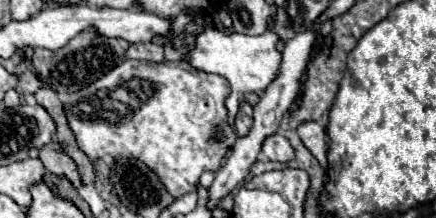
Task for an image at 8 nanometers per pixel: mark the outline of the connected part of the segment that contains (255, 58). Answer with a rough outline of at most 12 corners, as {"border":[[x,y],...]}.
{"border":[[272,25],[259,37],[205,29],[187,57],[231,83],[234,130],[245,93],[261,95],[279,73]]}

